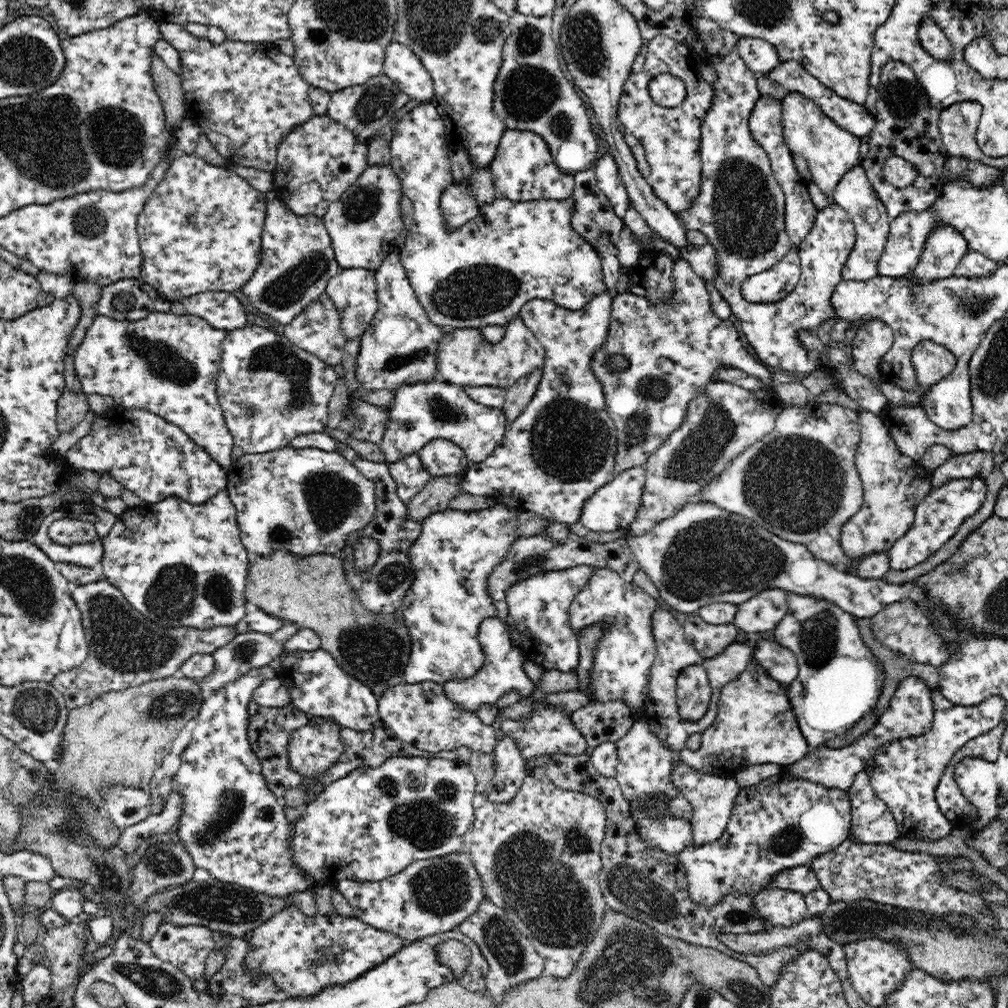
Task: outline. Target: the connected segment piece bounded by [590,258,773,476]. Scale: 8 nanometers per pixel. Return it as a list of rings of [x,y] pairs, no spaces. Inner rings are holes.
[[[678,258],[675,261],[673,264],[673,283],[674,288],[672,288],[672,294],[669,296],[669,300],[671,300],[670,304],[663,302],[656,307],[646,298],[630,294],[626,290],[624,292],[618,291],[613,297],[613,303],[611,304],[610,326],[608,326],[608,336],[606,336],[606,342],[600,346],[600,350],[594,354],[594,358],[592,358],[592,362],[590,362],[592,371],[596,373],[596,377],[598,377],[599,382],[603,386],[605,404],[607,405],[606,411],[612,418],[616,430],[617,454],[615,456],[615,463],[612,470],[613,476],[619,475],[621,472],[635,466],[644,466],[648,458],[650,458],[650,456],[658,450],[658,448],[667,440],[668,436],[670,436],[674,430],[680,428],[680,426],[684,423],[688,404],[693,399],[696,399],[700,394],[703,394],[706,386],[715,380],[713,378],[714,372],[716,372],[720,366],[731,366],[732,368],[738,368],[744,372],[747,372],[750,376],[756,377],[756,379],[764,380],[763,384],[765,387],[772,387],[773,384],[772,373],[769,371],[770,368],[765,366],[763,363],[758,363],[758,360],[748,353],[748,350],[746,350],[746,348],[742,345],[742,342],[738,337],[738,332],[736,331],[732,321],[729,319],[722,320],[720,317],[714,315],[714,311],[712,311],[710,293],[708,292],[708,289],[706,289],[707,284],[704,283],[704,280],[702,280],[698,274],[694,273],[694,270],[692,270],[692,267],[688,261],[682,258]],[[616,354],[621,354],[629,363],[625,369],[620,369],[619,371],[614,369],[610,372],[610,369],[608,369],[608,358],[610,358],[610,356],[616,356]]]

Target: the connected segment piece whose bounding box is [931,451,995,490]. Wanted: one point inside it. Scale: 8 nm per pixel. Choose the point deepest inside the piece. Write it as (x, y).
(980, 464)

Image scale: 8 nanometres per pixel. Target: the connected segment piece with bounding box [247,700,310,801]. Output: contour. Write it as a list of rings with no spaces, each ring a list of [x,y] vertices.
[[[253,700],[248,703],[248,742],[252,750],[256,753],[257,759],[261,764],[262,776],[266,779],[268,790],[275,794],[278,800],[282,801],[284,792],[290,788],[296,788],[302,777],[296,769],[290,769],[288,763],[288,742],[290,742],[290,734],[294,730],[298,730],[300,726],[308,724],[310,716],[294,705],[290,705],[287,709],[277,709],[265,707]]]

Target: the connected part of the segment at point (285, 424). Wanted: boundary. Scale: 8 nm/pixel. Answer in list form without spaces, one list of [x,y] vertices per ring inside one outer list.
[[[246,325],[233,331],[229,331],[221,344],[221,363],[218,376],[216,377],[216,393],[219,401],[225,424],[233,436],[234,445],[239,446],[245,454],[263,454],[273,452],[280,448],[288,447],[291,441],[300,434],[312,432],[323,432],[328,422],[328,403],[332,398],[335,385],[337,384],[336,371],[333,365],[320,360],[320,358],[306,352],[302,348],[292,344],[284,335],[278,335],[268,328],[258,325]]]

